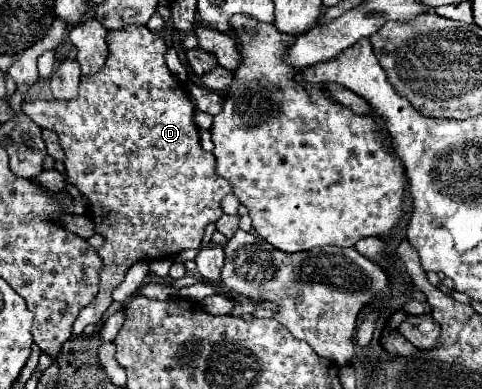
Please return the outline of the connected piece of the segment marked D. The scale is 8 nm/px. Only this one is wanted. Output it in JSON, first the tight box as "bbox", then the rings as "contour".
{"bbox":[21,25,231,335],"contour":[[[125,25],[125,27],[119,29],[119,31],[109,31],[107,43],[109,43],[109,57],[107,57],[103,69],[101,69],[99,73],[91,75],[91,77],[85,77],[85,75],[81,77],[79,95],[77,95],[75,99],[71,99],[71,101],[59,101],[59,99],[55,99],[55,101],[39,101],[39,99],[37,99],[37,101],[23,101],[23,105],[21,105],[21,109],[25,111],[25,115],[27,115],[31,121],[35,121],[41,129],[49,129],[49,131],[55,131],[55,133],[57,133],[59,145],[63,147],[63,153],[65,153],[63,165],[65,165],[67,181],[69,181],[71,185],[75,185],[77,191],[89,201],[89,209],[91,209],[91,211],[89,211],[89,219],[91,219],[93,225],[95,225],[95,233],[99,233],[99,235],[105,239],[103,247],[97,249],[99,257],[103,259],[99,293],[97,293],[97,297],[95,297],[87,307],[81,309],[79,317],[75,319],[75,325],[73,325],[73,333],[75,333],[75,335],[81,335],[83,329],[85,329],[89,323],[95,323],[95,325],[97,325],[97,323],[101,321],[103,313],[105,313],[107,307],[113,303],[113,297],[111,297],[113,289],[125,279],[125,273],[127,273],[127,269],[129,269],[133,263],[143,261],[143,259],[163,259],[163,257],[171,257],[171,255],[177,255],[177,253],[183,251],[183,249],[199,249],[199,247],[201,247],[201,239],[203,239],[205,225],[217,221],[217,219],[223,215],[223,211],[221,211],[221,199],[231,193],[229,181],[225,181],[223,177],[219,177],[217,171],[215,171],[215,157],[213,157],[213,153],[205,153],[203,147],[201,147],[199,131],[197,131],[197,125],[193,123],[195,107],[191,105],[191,101],[189,101],[189,97],[187,97],[183,85],[169,73],[169,69],[167,69],[167,65],[165,65],[165,51],[167,51],[165,41],[163,41],[159,35],[151,33],[151,31],[149,31],[147,27],[143,27],[143,25]]]}

